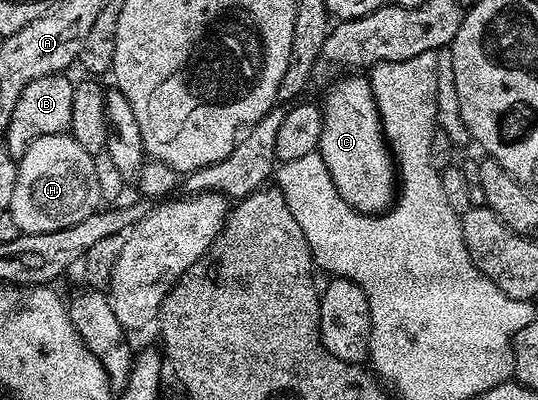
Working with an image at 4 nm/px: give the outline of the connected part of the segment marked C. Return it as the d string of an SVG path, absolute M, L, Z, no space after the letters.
M349 73L346 79L337 79L329 87L323 102L323 133L319 148L331 181L339 189L339 197L347 201L356 211L364 215L379 215L389 210L399 191L399 176L395 166L395 156L385 141L385 130L381 127L381 114L373 96L368 78L361 73Z

